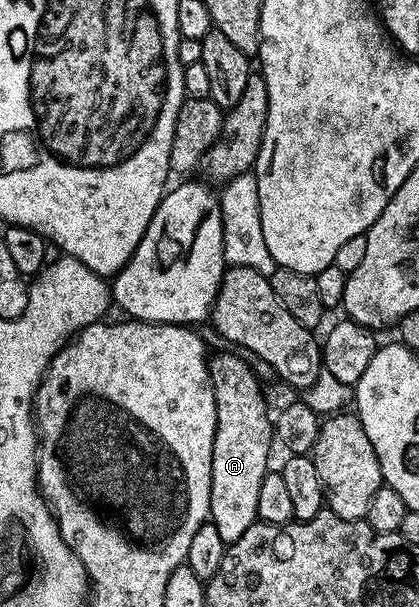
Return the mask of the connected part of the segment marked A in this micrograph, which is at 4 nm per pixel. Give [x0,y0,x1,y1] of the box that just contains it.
[209,352,275,546]

